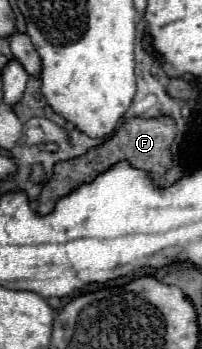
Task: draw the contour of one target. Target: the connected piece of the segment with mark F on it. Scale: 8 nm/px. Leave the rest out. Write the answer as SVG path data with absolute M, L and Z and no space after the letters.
M168 116L150 118L150 120L144 120L144 118L128 118L128 120L124 120L124 124L116 130L116 134L112 138L104 140L104 144L88 150L80 158L58 162L54 166L54 176L44 186L44 190L42 190L40 198L38 198L38 204L36 204L36 212L42 214L42 216L50 214L54 210L56 202L62 196L68 196L72 190L80 188L82 184L92 182L98 174L106 172L112 164L118 164L118 162L130 162L138 170L148 170L150 178L160 186L160 182L162 182L162 178L164 178L166 170L168 170L166 166L172 160L172 156L170 156L170 144L172 144L174 136L176 136L176 124Z

